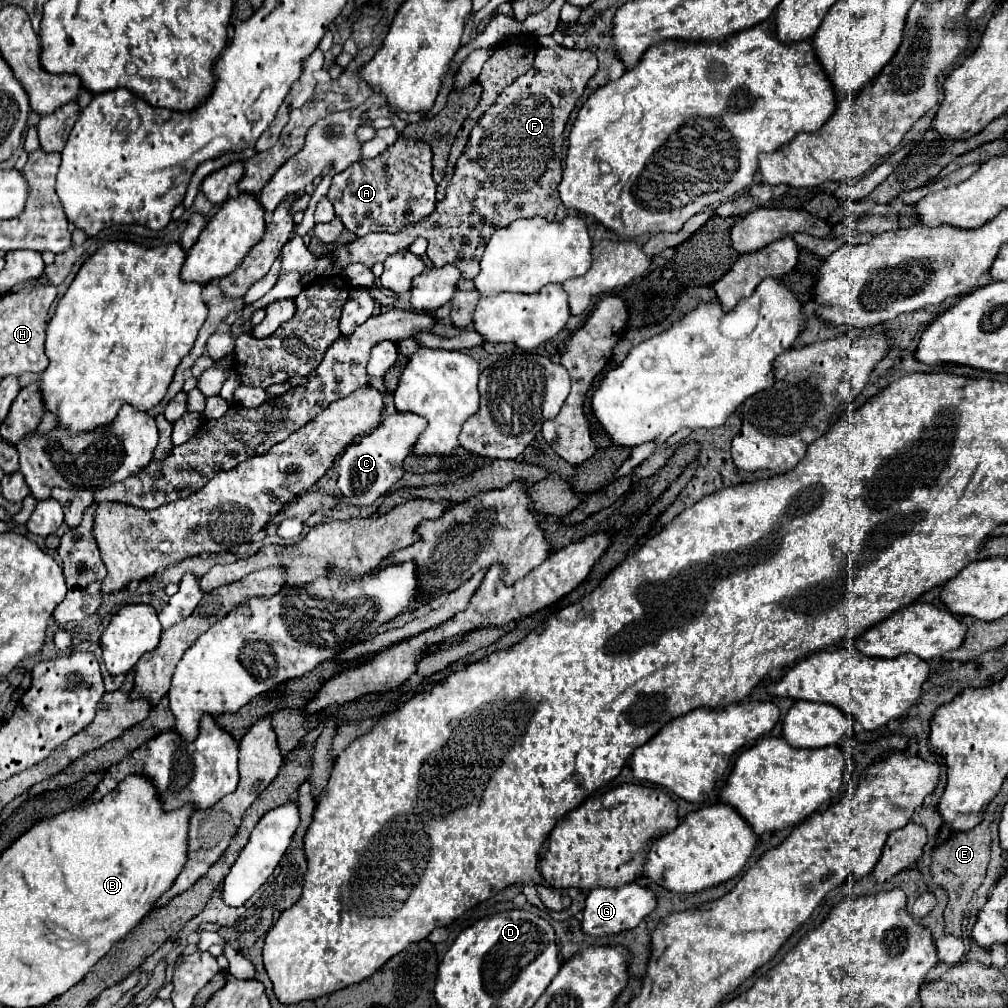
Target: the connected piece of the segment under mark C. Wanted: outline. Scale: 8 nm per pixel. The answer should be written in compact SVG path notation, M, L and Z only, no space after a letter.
M390 414L386 420L374 428L370 434L366 434L360 442L350 444L346 452L338 460L338 490L344 498L348 498L348 504L352 506L370 506L380 496L388 494L392 486L402 478L404 468L402 462L410 454L410 448L426 428L426 420L418 414Z

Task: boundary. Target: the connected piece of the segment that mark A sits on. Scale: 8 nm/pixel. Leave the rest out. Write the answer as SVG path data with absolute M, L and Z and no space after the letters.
M400 136L376 158L354 162L336 174L328 200L332 200L344 228L356 236L366 236L368 232L396 232L420 222L436 208L430 146L424 140Z

